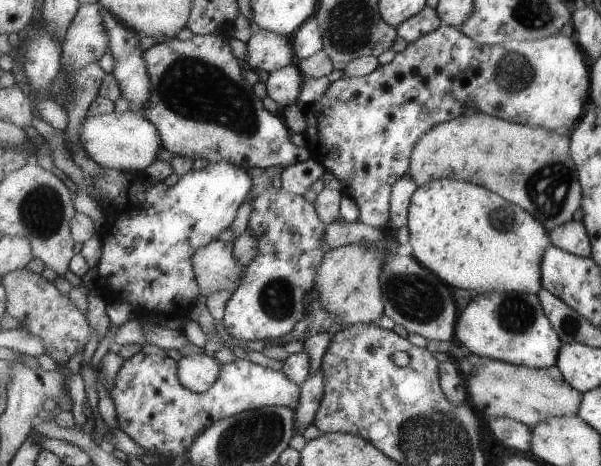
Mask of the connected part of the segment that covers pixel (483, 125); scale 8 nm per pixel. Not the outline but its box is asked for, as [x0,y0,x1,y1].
[408,112,584,232]

